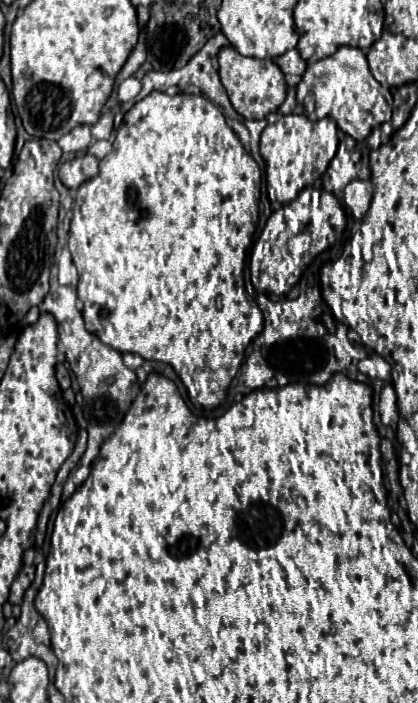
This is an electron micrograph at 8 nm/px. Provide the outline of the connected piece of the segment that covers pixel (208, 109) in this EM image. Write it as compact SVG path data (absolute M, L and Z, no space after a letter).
M156 91L156 93L150 93L148 97L144 97L142 101L138 101L124 115L124 121L122 121L120 129L116 131L112 151L100 161L100 173L94 179L88 179L86 183L80 185L72 207L73 215L68 247L72 253L74 265L78 269L78 275L80 275L78 299L84 303L82 315L86 321L86 329L90 333L98 335L102 343L106 343L108 347L112 347L120 353L136 353L144 359L152 359L152 361L156 359L156 361L172 365L174 371L180 375L182 383L186 385L190 401L194 405L200 405L206 409L214 409L226 399L226 391L244 361L244 351L246 351L248 343L262 329L262 321L256 325L252 323L252 321L256 321L254 307L258 307L254 303L256 291L251 281L244 281L244 263L246 263L248 247L252 245L252 237L254 237L256 223L258 223L256 189L260 187L261 179L260 167L256 165L252 155L248 155L244 151L240 139L228 127L224 115L212 101L208 101L204 95L176 93L174 97L170 97L162 91Z

